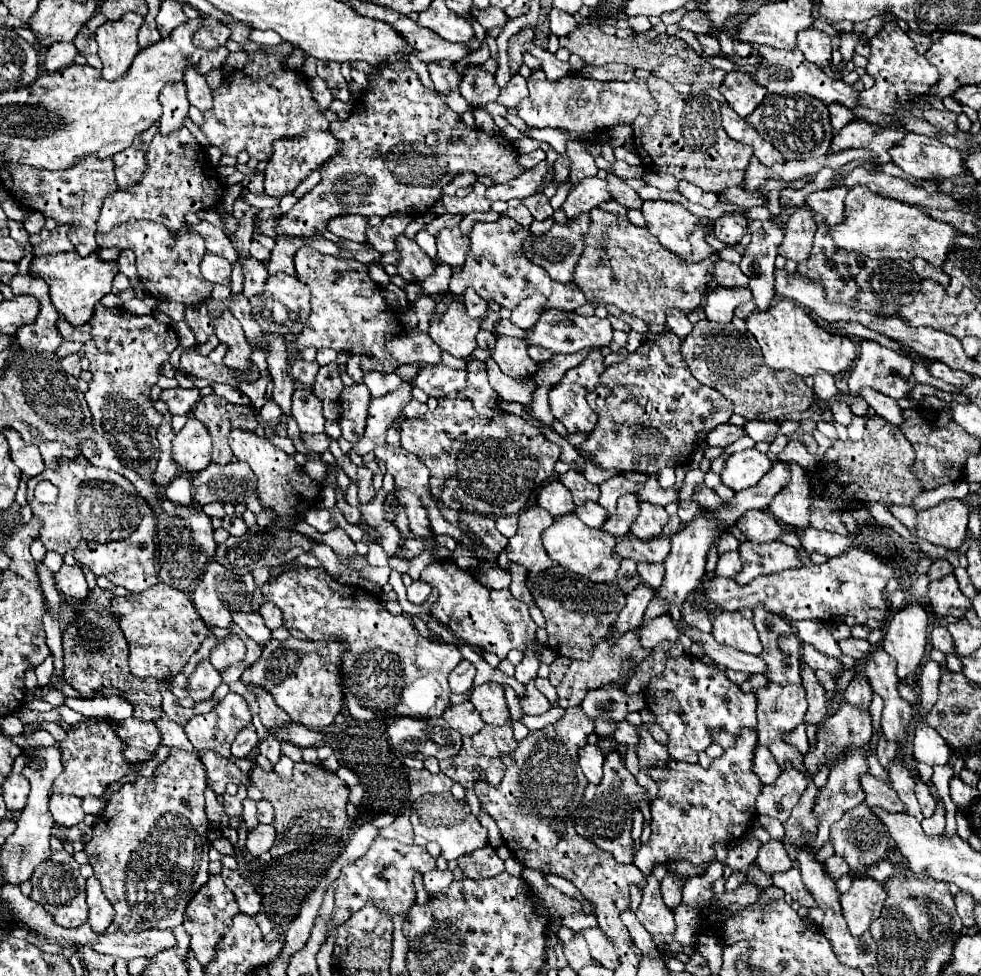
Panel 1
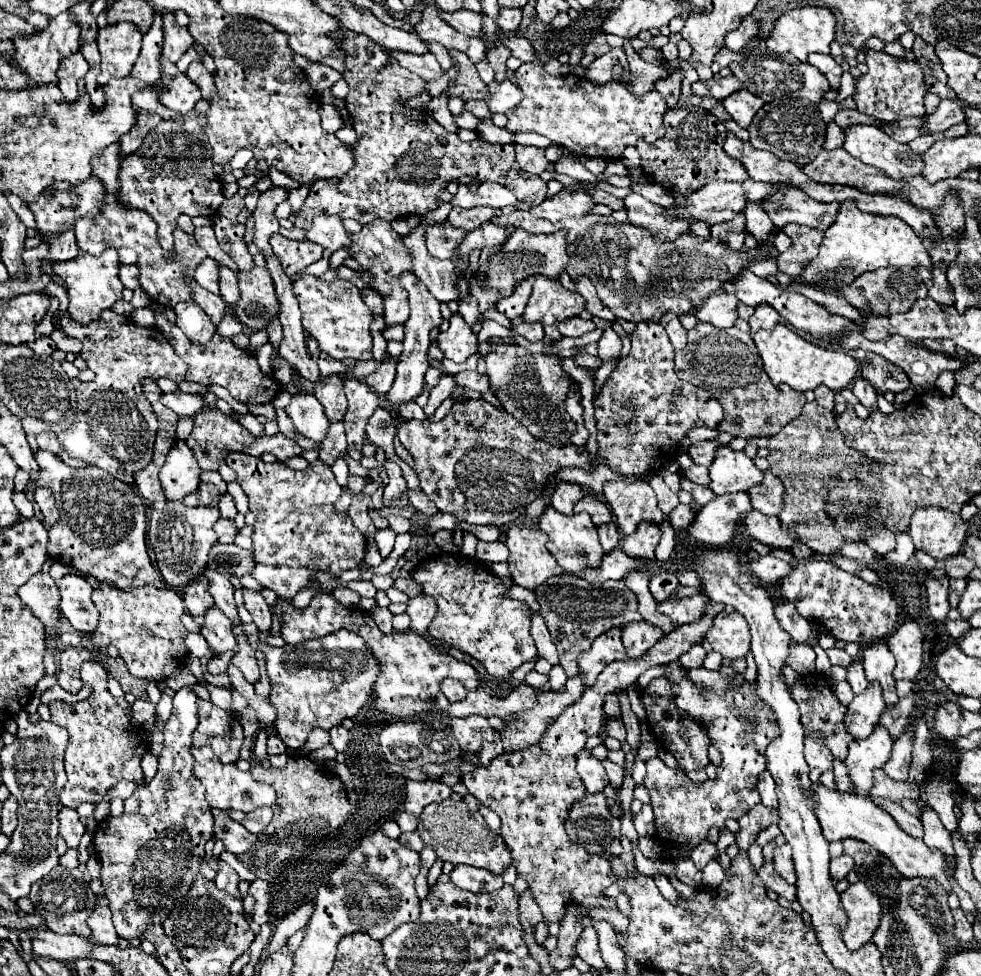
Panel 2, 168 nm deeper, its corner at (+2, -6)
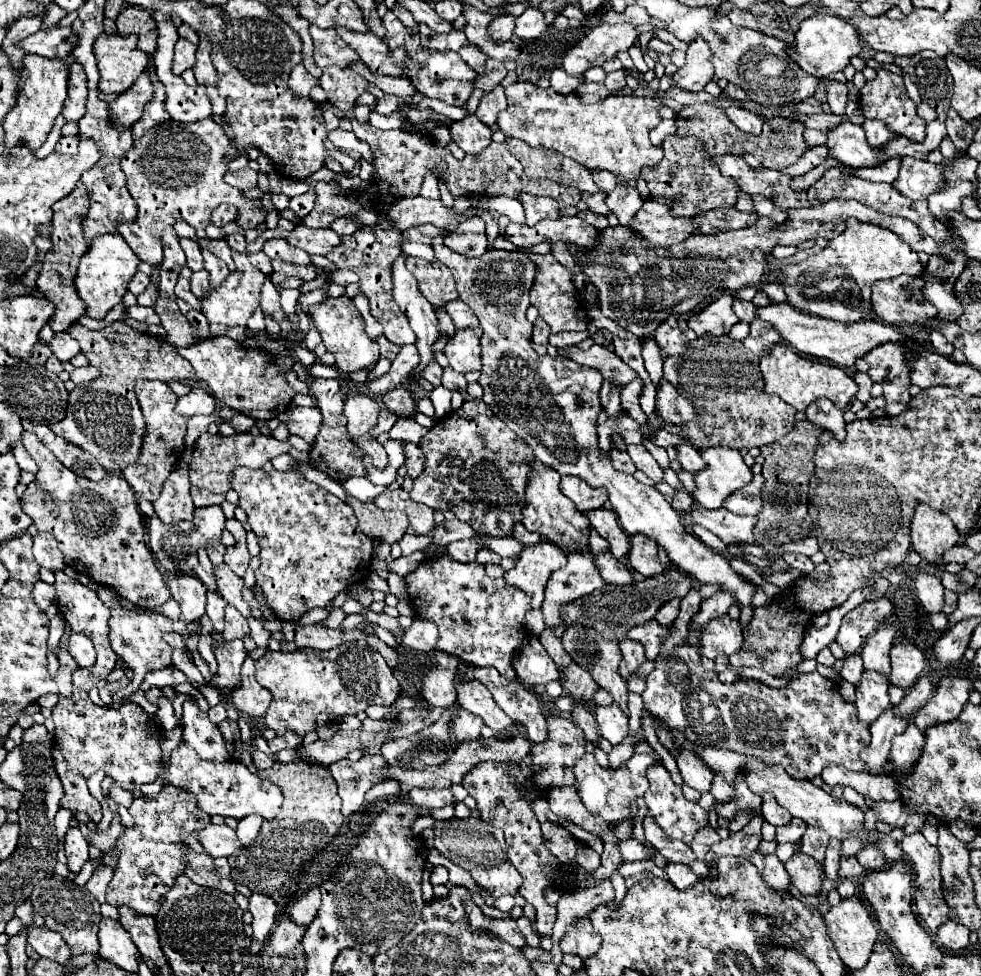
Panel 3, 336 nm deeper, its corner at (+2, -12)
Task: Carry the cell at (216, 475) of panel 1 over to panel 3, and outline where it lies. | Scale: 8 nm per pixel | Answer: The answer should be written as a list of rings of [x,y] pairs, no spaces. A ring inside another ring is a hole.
[[[193,487],[193,489],[191,489],[191,495],[193,495],[193,503],[195,503],[197,507],[219,505],[219,503],[223,501],[223,497],[221,497],[221,495],[215,495],[215,493],[207,491],[207,489],[197,489],[197,487]]]

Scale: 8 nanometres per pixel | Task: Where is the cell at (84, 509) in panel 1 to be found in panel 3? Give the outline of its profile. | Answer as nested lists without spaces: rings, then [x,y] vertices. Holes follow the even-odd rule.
[[[31,431],[23,433],[23,445],[39,465],[35,481],[27,485],[21,497],[23,511],[33,519],[33,525],[39,531],[53,533],[59,543],[59,551],[65,557],[65,565],[99,585],[107,585],[119,591],[127,601],[135,605],[153,609],[169,601],[169,587],[163,581],[157,561],[145,543],[143,517],[129,483],[117,475],[107,475],[101,481],[91,481],[75,475],[63,467],[63,463],[59,463],[55,455],[51,455],[51,451],[47,451],[47,447],[43,447],[43,443],[39,443]],[[45,493],[51,493],[55,499],[59,509],[57,517],[49,517],[43,505],[37,505]]]

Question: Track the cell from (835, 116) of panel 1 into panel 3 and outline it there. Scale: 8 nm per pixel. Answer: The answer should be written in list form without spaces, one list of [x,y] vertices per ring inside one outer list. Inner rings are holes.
[[[817,145],[817,147],[809,149],[809,151],[805,151],[805,153],[799,157],[799,161],[797,161],[795,165],[783,169],[783,173],[795,175],[795,177],[797,177],[797,175],[803,175],[803,173],[807,173],[809,169],[821,165],[827,157],[829,157],[829,149],[827,149],[825,145]]]

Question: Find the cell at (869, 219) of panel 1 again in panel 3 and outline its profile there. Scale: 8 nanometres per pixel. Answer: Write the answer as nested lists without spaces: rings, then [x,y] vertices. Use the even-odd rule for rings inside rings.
[[[847,219],[845,231],[831,239],[825,249],[809,255],[797,265],[781,267],[781,283],[787,293],[787,303],[817,317],[835,319],[841,323],[855,323],[869,319],[871,315],[871,285],[879,279],[891,279],[897,275],[919,277],[925,273],[917,253],[899,239],[899,235],[879,225]]]

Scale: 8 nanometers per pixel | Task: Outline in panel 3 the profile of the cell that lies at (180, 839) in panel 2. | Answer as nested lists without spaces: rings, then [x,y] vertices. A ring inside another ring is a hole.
[[[163,785],[163,789],[153,797],[133,799],[129,813],[133,815],[135,825],[125,827],[115,841],[119,859],[113,879],[107,885],[107,903],[117,907],[125,905],[139,915],[157,915],[167,891],[175,883],[177,875],[183,875],[187,867],[185,855],[189,845],[185,843],[185,837],[193,835],[197,839],[199,833],[211,823],[211,817],[199,811],[195,795],[173,785]]]

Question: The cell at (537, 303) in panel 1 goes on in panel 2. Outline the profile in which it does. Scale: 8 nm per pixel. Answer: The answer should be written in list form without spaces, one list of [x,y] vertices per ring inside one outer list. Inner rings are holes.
[[[535,275],[535,285],[531,299],[525,309],[525,321],[543,323],[543,325],[559,325],[565,319],[579,317],[585,309],[585,301],[579,293],[565,289],[559,279]]]

